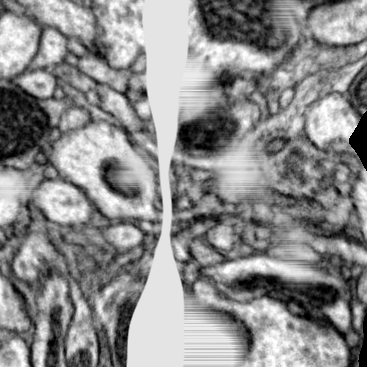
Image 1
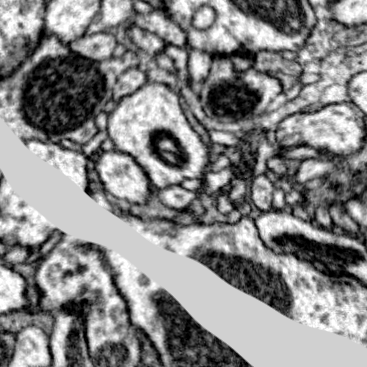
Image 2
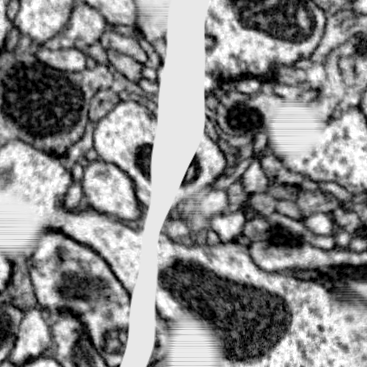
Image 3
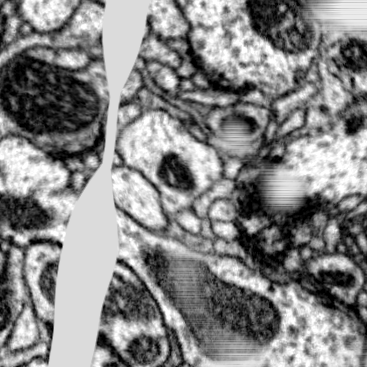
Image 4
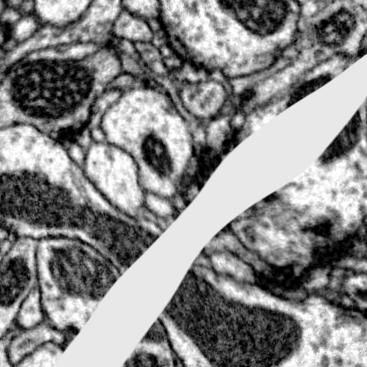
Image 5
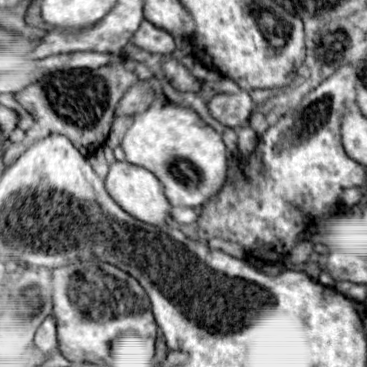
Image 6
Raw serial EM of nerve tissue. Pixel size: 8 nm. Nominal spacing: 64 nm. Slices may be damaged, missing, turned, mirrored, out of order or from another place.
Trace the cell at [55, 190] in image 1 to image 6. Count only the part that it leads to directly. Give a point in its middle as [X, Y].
[134, 187]

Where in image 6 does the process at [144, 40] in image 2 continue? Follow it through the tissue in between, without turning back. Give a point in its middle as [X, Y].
[181, 77]

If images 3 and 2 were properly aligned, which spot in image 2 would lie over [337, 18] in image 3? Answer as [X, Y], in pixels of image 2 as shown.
[330, 24]

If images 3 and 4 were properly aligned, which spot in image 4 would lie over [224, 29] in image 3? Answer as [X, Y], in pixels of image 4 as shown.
[233, 35]

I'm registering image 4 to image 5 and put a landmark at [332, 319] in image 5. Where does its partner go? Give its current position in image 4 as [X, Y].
[312, 307]

